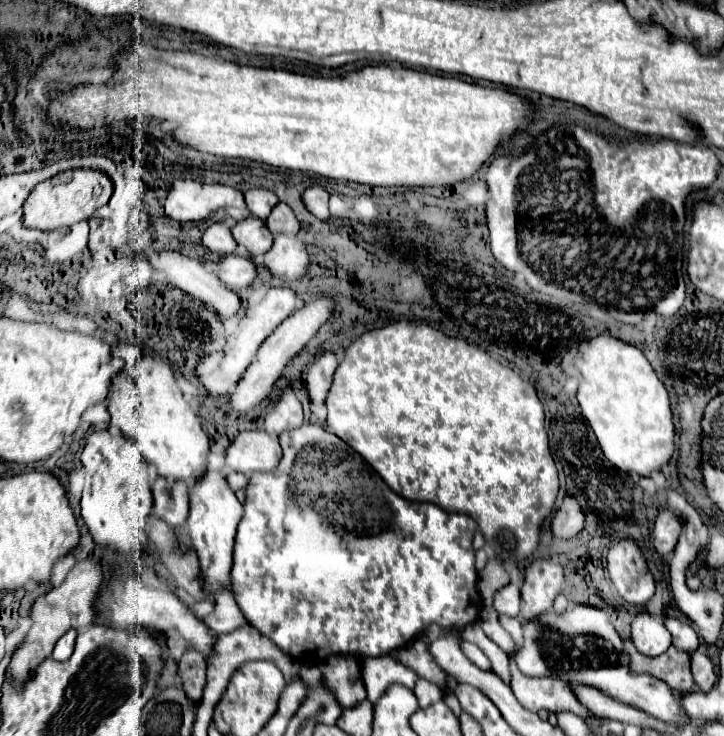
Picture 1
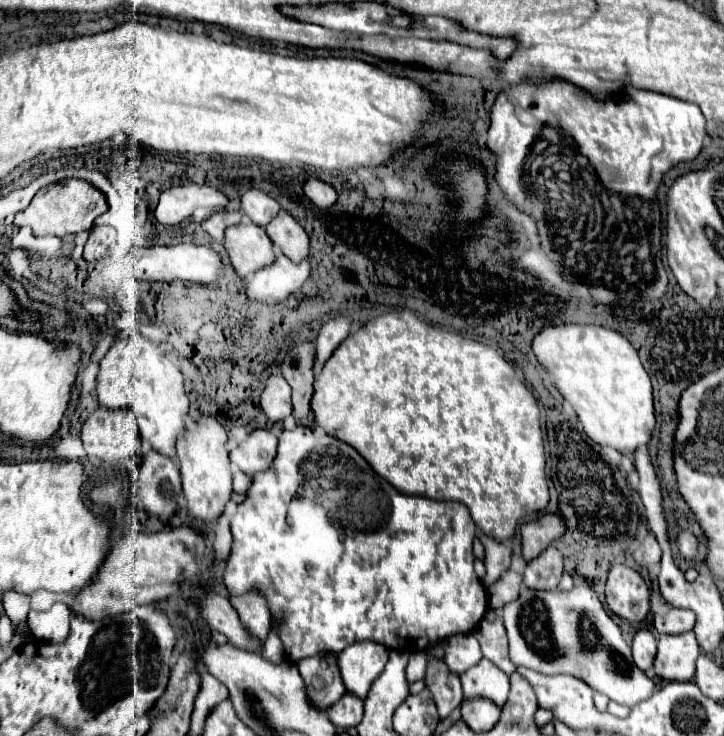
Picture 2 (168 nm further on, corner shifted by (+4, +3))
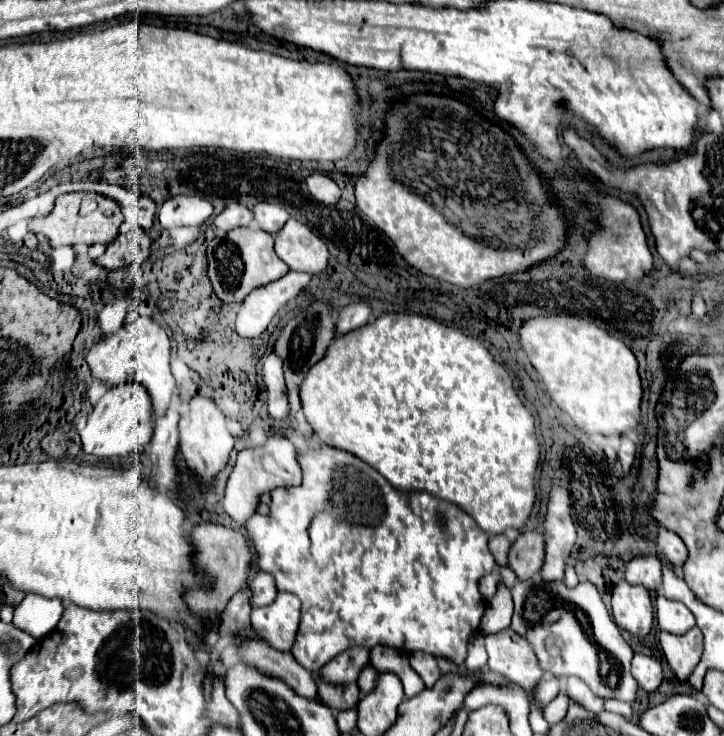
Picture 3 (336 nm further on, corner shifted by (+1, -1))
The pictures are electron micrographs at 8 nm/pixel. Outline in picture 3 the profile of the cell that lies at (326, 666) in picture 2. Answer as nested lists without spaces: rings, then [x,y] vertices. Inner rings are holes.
[[[350,647],[348,651],[336,655],[336,659],[328,661],[322,669],[320,675],[330,681],[330,683],[354,683],[360,677],[360,671],[368,665],[370,661],[370,649],[366,647]]]

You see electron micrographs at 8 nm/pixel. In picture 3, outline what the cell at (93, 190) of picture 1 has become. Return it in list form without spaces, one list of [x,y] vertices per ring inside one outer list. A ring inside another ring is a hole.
[[[66,193],[56,199],[56,205],[50,215],[38,217],[30,221],[30,229],[34,233],[42,233],[50,239],[52,247],[60,245],[108,245],[116,239],[118,227],[124,223],[124,213],[114,199],[108,199],[98,193]]]

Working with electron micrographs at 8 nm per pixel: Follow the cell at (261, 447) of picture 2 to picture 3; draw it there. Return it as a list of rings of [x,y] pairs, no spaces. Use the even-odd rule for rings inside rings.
[[[274,435],[268,439],[266,445],[248,447],[238,453],[234,471],[225,488],[223,507],[236,523],[246,523],[246,519],[250,519],[256,513],[262,493],[270,493],[276,487],[294,487],[300,483],[302,483],[302,471],[296,447],[282,435]]]

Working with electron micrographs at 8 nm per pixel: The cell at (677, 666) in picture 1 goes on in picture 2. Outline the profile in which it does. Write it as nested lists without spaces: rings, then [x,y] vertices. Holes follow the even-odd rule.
[[[693,631],[681,635],[661,635],[653,663],[655,675],[667,681],[691,681],[695,675],[697,655],[699,645]]]

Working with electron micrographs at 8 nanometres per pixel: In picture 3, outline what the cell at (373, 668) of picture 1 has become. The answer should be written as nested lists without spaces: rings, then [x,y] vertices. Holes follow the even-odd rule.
[[[416,651],[416,653],[412,653],[408,657],[408,661],[410,661],[410,667],[422,677],[422,681],[426,683],[426,687],[432,687],[436,683],[436,679],[440,679],[440,675],[442,675],[442,671],[440,671],[434,655]]]

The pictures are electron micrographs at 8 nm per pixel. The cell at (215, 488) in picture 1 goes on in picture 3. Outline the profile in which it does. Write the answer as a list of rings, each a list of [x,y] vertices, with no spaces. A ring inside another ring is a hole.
[[[194,395],[188,401],[184,415],[180,417],[180,451],[188,463],[188,469],[196,475],[200,483],[212,485],[214,475],[218,475],[226,467],[232,447],[234,447],[234,437],[226,427],[224,413],[216,407],[212,399]]]

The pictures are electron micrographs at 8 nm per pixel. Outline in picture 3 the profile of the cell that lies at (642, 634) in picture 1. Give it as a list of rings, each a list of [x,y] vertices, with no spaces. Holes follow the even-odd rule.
[[[636,653],[632,659],[632,675],[646,693],[654,693],[662,683],[662,665],[650,655]]]

